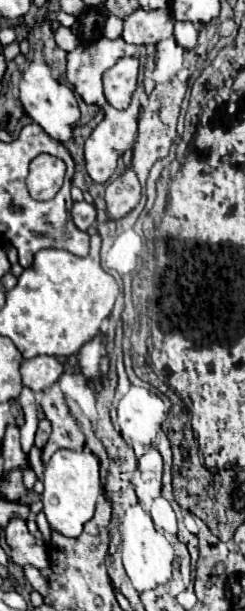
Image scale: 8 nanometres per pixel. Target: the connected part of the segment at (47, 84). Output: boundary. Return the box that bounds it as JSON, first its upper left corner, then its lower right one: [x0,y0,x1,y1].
[20,63,80,143]

